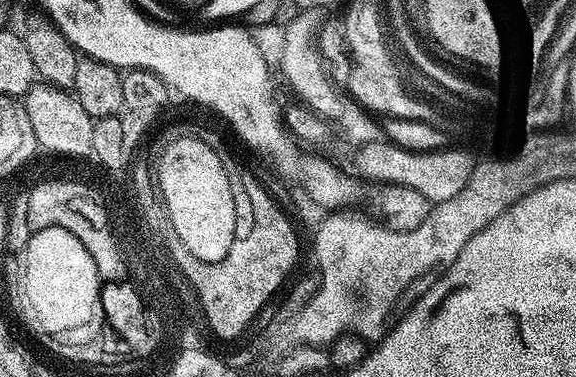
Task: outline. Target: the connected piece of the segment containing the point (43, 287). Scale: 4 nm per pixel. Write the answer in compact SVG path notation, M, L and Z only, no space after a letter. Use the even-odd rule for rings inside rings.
M52 227L30 234L23 248L25 262L25 280L27 287L23 290L31 309L37 307L37 315L51 330L60 330L65 325L79 322L79 317L87 317L87 309L93 308L93 297L100 294L102 280L97 280L99 268L83 249L79 237L67 233L67 229Z

